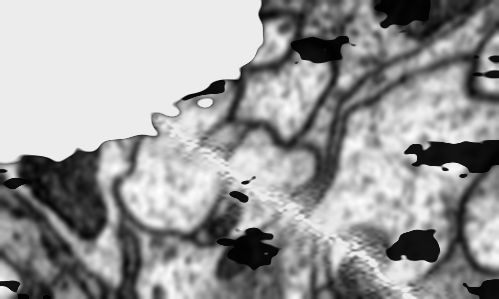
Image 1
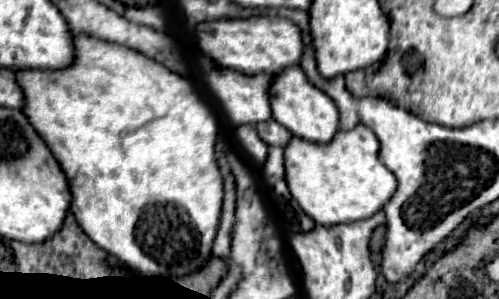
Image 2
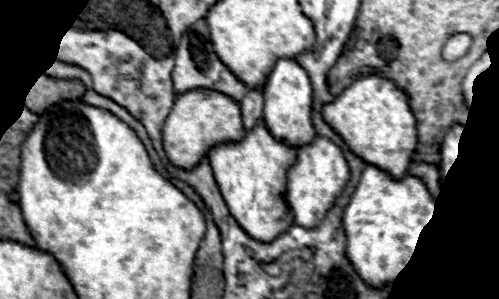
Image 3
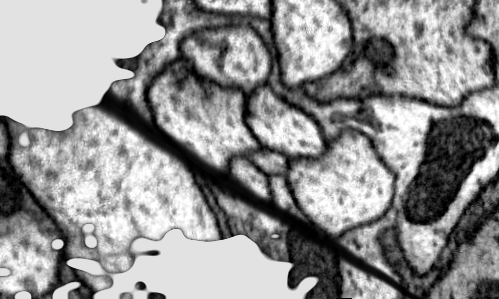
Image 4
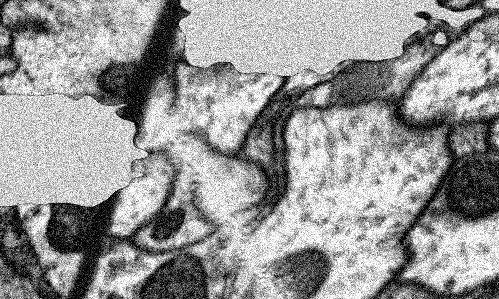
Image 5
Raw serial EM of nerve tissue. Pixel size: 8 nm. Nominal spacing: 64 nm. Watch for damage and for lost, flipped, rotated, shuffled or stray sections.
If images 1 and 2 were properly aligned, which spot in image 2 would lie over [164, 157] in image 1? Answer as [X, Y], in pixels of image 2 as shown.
[343, 148]

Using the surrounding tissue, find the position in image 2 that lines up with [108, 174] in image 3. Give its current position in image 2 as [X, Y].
[175, 194]

